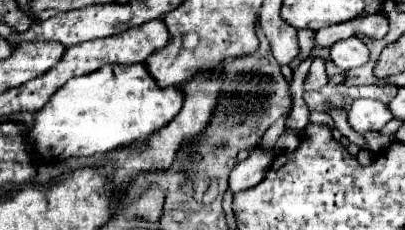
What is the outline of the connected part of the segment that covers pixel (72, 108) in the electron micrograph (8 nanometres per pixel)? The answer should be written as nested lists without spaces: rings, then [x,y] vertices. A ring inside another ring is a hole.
[[[145,64],[103,66],[97,72],[65,82],[35,114],[33,126],[25,130],[25,138],[41,160],[89,158],[149,138],[149,134],[175,118],[181,104],[183,92],[175,86],[161,90]]]

